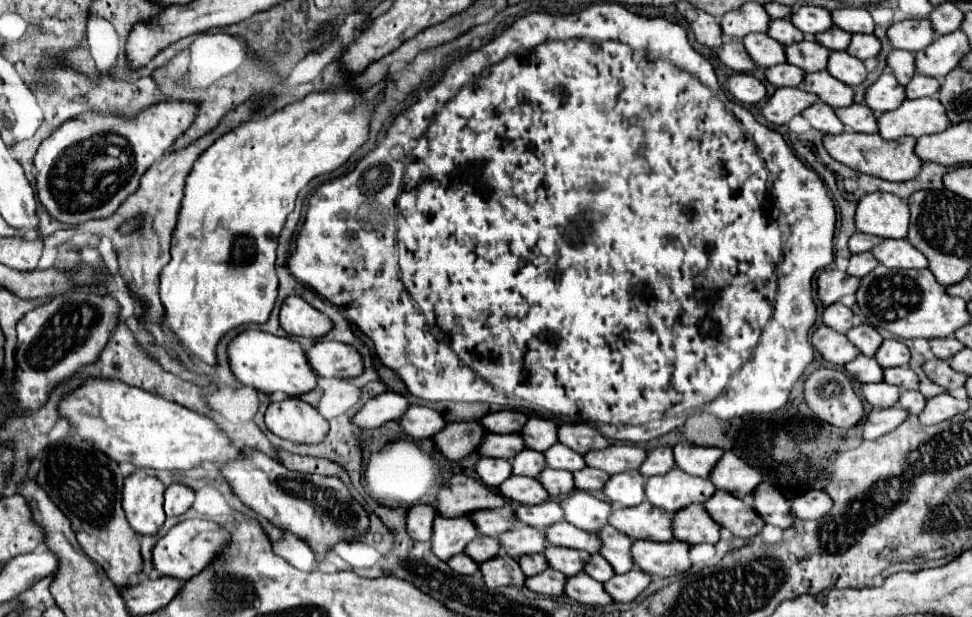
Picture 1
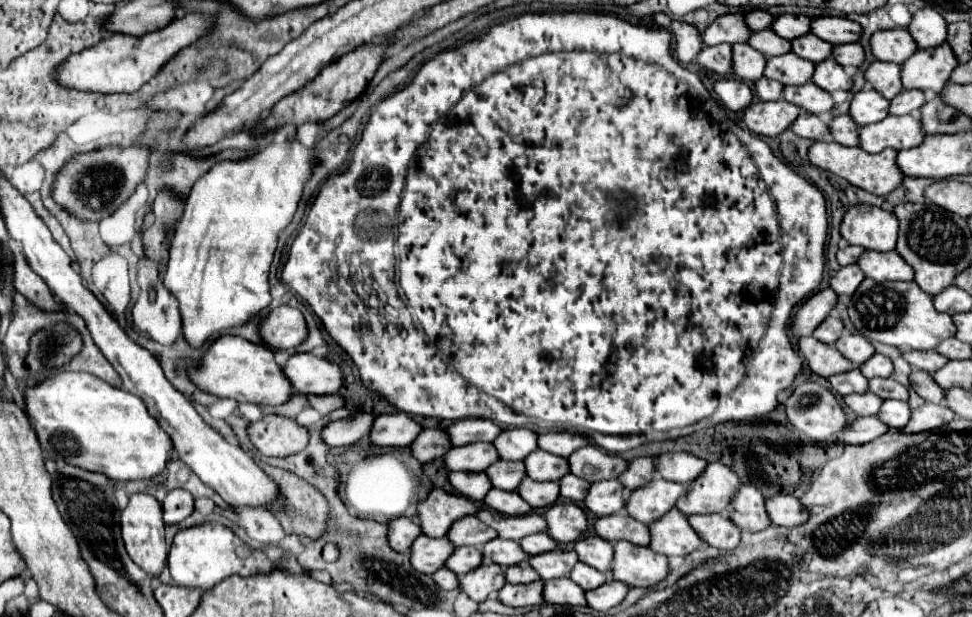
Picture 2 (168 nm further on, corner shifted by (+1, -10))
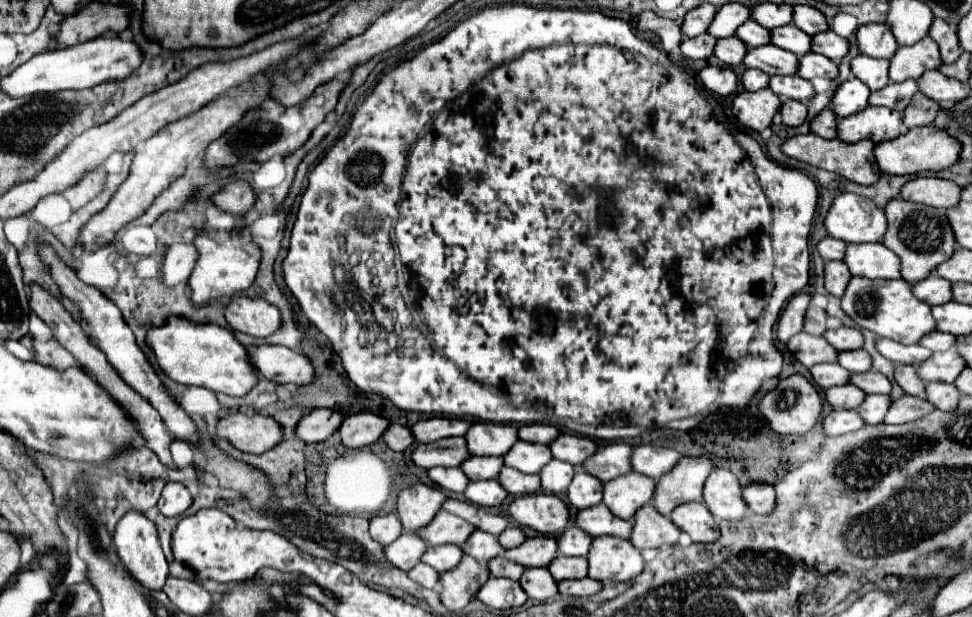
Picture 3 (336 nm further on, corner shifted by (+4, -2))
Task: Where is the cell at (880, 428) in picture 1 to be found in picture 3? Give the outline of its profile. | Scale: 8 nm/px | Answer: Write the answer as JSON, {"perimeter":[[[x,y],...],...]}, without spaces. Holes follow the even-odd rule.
{"perimeter":[[[833,411],[823,419],[825,435],[843,435],[861,427],[865,427],[865,423],[863,419],[859,419],[857,411]]]}

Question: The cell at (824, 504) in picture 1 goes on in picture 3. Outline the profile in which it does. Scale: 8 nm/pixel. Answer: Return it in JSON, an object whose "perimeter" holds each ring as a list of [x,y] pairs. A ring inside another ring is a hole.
{"perimeter":[[[751,483],[743,489],[743,499],[753,513],[769,515],[775,511],[775,489],[769,483]]]}

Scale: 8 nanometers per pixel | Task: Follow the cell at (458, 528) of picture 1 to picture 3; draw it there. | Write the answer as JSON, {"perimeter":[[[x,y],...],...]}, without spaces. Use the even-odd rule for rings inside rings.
{"perimeter":[[[403,533],[395,543],[385,547],[387,559],[395,567],[405,569],[405,571],[409,571],[411,567],[415,567],[421,561],[423,551],[427,551],[427,543],[415,533]]]}

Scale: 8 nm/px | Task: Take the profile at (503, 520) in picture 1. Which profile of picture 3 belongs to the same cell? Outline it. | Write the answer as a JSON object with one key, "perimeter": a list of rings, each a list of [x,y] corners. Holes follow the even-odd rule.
{"perimeter":[[[441,509],[435,515],[435,519],[419,531],[419,537],[423,537],[429,545],[443,545],[443,543],[463,545],[473,531],[475,527],[471,527],[471,523],[459,519],[457,515],[449,515],[449,511]]]}

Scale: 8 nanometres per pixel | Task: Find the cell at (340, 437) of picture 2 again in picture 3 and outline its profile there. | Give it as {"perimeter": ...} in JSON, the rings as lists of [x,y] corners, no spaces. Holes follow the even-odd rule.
{"perimeter":[[[313,409],[307,417],[303,417],[297,425],[297,437],[305,443],[319,443],[339,431],[339,423],[343,423],[347,415],[339,409]]]}

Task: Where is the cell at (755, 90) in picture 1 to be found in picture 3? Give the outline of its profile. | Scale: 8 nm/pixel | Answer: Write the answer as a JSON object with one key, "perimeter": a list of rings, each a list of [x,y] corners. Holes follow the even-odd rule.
{"perimeter":[[[705,67],[699,73],[703,85],[717,95],[731,95],[737,91],[737,75],[729,67]]]}

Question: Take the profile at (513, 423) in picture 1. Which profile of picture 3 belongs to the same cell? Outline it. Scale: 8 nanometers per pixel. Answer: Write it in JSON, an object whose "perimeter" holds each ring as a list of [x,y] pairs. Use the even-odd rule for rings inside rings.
{"perimeter":[[[433,417],[427,421],[419,421],[411,427],[415,439],[419,443],[433,443],[443,437],[455,437],[455,435],[465,435],[473,421],[467,419],[447,419],[447,417]]]}

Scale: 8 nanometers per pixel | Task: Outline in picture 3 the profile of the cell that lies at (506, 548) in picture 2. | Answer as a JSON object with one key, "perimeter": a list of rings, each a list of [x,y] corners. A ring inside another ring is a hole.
{"perimeter":[[[475,531],[467,543],[463,543],[463,551],[481,563],[489,563],[503,551],[503,547],[499,547],[499,539],[495,535],[487,535],[487,531]]]}

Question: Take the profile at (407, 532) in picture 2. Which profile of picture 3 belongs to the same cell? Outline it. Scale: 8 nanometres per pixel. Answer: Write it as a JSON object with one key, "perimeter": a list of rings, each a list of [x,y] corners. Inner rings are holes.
{"perimeter":[[[395,513],[377,515],[369,523],[369,533],[381,545],[389,545],[403,533],[403,525],[399,523],[399,517]]]}

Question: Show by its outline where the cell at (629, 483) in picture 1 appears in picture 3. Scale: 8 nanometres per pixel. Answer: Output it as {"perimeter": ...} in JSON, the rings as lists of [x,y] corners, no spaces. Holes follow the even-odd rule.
{"perimeter":[[[577,471],[569,485],[567,497],[577,509],[599,505],[603,501],[603,481],[595,479],[595,475],[587,475],[585,471]]]}

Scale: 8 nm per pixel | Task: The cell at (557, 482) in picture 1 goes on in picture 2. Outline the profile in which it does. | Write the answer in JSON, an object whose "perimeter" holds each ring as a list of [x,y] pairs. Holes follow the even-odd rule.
{"perimeter":[[[524,477],[516,489],[516,493],[532,507],[532,509],[546,509],[550,503],[558,501],[558,483],[556,481],[532,481],[530,477]]]}

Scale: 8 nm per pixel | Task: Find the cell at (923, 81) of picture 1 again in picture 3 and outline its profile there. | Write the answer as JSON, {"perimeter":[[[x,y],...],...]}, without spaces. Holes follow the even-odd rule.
{"perimeter":[[[903,81],[903,83],[889,83],[887,87],[871,93],[869,101],[871,105],[883,105],[889,109],[895,109],[899,113],[905,111],[907,103],[911,103],[911,97],[917,93],[917,81]]]}

